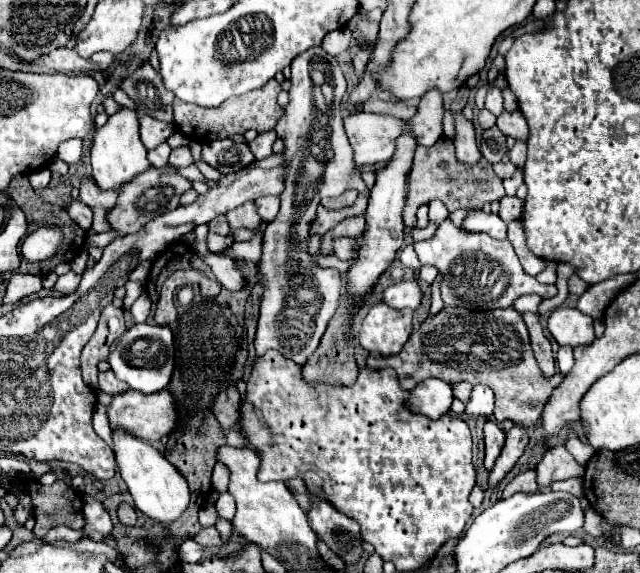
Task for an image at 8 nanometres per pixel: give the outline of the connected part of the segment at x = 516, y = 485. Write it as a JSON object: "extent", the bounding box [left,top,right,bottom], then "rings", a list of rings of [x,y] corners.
{"extent":[503,470,537,498],"rings":[[[525,470],[521,474],[517,474],[503,490],[503,498],[509,498],[517,492],[537,492],[537,482],[535,482],[535,472],[533,470]]]}

